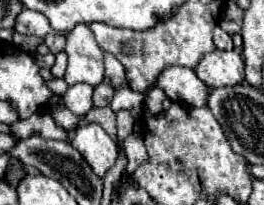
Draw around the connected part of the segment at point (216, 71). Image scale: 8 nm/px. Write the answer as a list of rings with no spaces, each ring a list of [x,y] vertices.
[[[214,50],[200,60],[196,74],[210,88],[234,86],[244,80],[244,60],[234,50]]]

